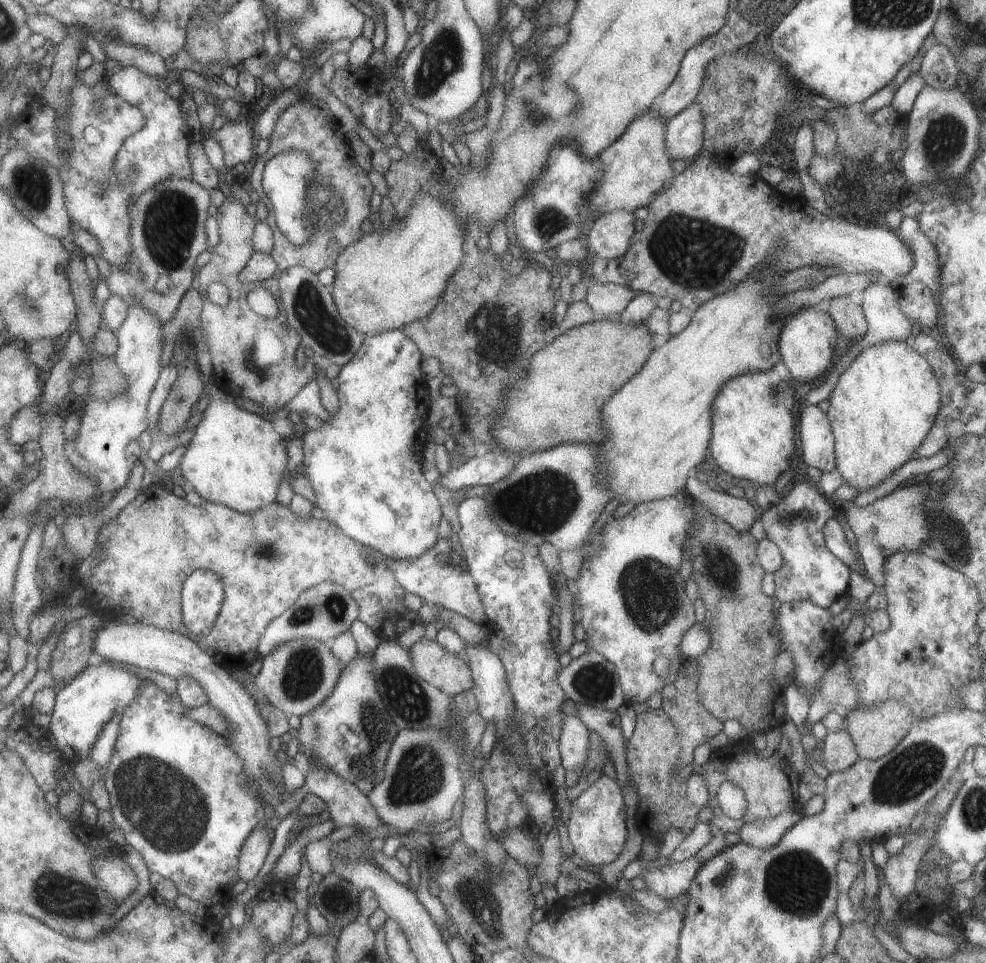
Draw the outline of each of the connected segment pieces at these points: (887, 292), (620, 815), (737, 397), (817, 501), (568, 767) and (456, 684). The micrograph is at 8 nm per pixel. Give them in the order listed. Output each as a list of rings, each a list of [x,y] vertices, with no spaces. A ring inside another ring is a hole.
[[[875,283],[863,290],[860,307],[862,308],[867,323],[865,336],[855,342],[855,344],[848,349],[846,354],[841,357],[840,361],[828,371],[824,383],[818,388],[810,389],[805,394],[804,405],[816,405],[818,402],[828,399],[831,395],[831,390],[838,381],[838,375],[844,372],[849,363],[854,361],[864,348],[872,347],[873,345],[878,345],[885,341],[910,342],[910,338],[916,329],[914,323],[909,320],[905,316],[905,313],[899,308],[897,301],[898,296],[896,290],[885,284]]]
[[[602,773],[570,803],[566,829],[572,852],[586,864],[597,866],[613,862],[625,842],[625,804],[615,780]]]
[[[771,368],[737,375],[720,386],[712,400],[711,438],[708,444],[716,464],[732,477],[744,478],[756,486],[773,487],[775,480],[788,468],[791,460],[799,460],[797,426],[793,418],[793,388]]]
[[[801,473],[784,490],[780,501],[765,512],[758,513],[766,538],[779,548],[783,564],[774,572],[776,603],[809,601],[827,609],[846,593],[850,570],[825,546],[822,528],[824,522],[839,512],[817,486]]]
[[[566,716],[561,723],[558,749],[560,765],[565,771],[575,771],[582,776],[586,768],[589,730],[579,717]]]
[[[422,637],[410,646],[408,653],[415,674],[444,695],[452,697],[473,688],[469,664],[461,656],[439,646],[439,643]]]

